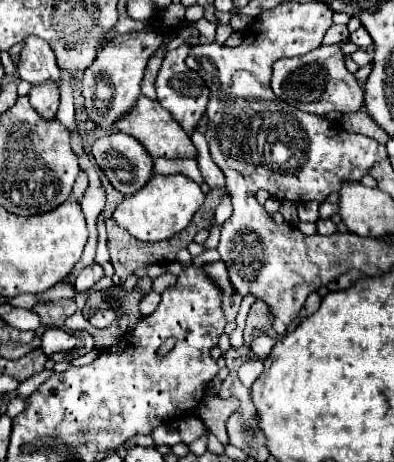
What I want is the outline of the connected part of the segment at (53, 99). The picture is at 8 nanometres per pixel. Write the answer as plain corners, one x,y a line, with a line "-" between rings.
33,84
29,102
43,118
53,118
59,108
59,88
55,84

